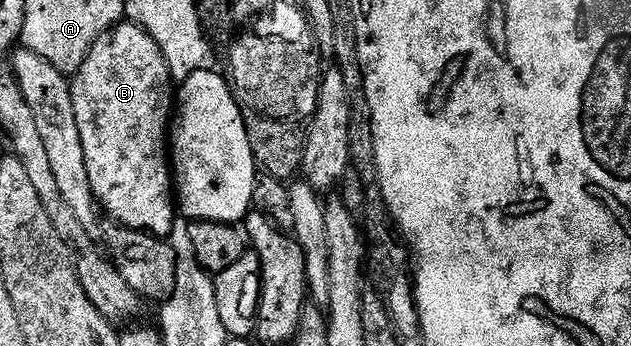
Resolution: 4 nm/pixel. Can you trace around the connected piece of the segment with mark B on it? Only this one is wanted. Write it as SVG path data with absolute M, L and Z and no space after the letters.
M119 22L92 44L79 70L72 75L70 91L72 108L76 108L76 124L80 128L80 144L84 144L84 164L88 164L88 180L92 180L98 206L105 213L107 210L119 226L144 230L155 236L169 235L176 221L172 162L168 157L168 127L176 106L176 86L156 40L134 22Z

